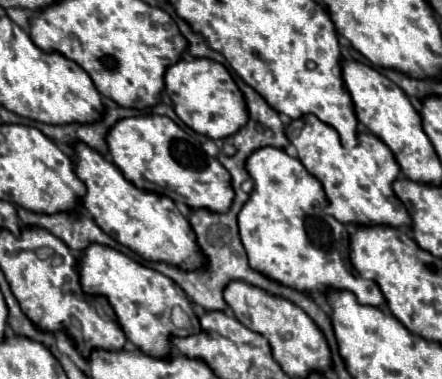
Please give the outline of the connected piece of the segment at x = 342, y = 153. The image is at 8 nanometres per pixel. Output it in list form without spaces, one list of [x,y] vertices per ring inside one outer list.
[[[304,115],[286,125],[286,137],[296,147],[298,159],[304,167],[320,179],[326,193],[326,213],[336,217],[342,223],[350,225],[394,225],[408,227],[410,215],[394,191],[390,189],[390,181],[400,175],[398,163],[394,161],[388,145],[372,133],[358,133],[358,143],[352,149],[342,147],[338,133],[326,123],[318,121],[314,115]]]

